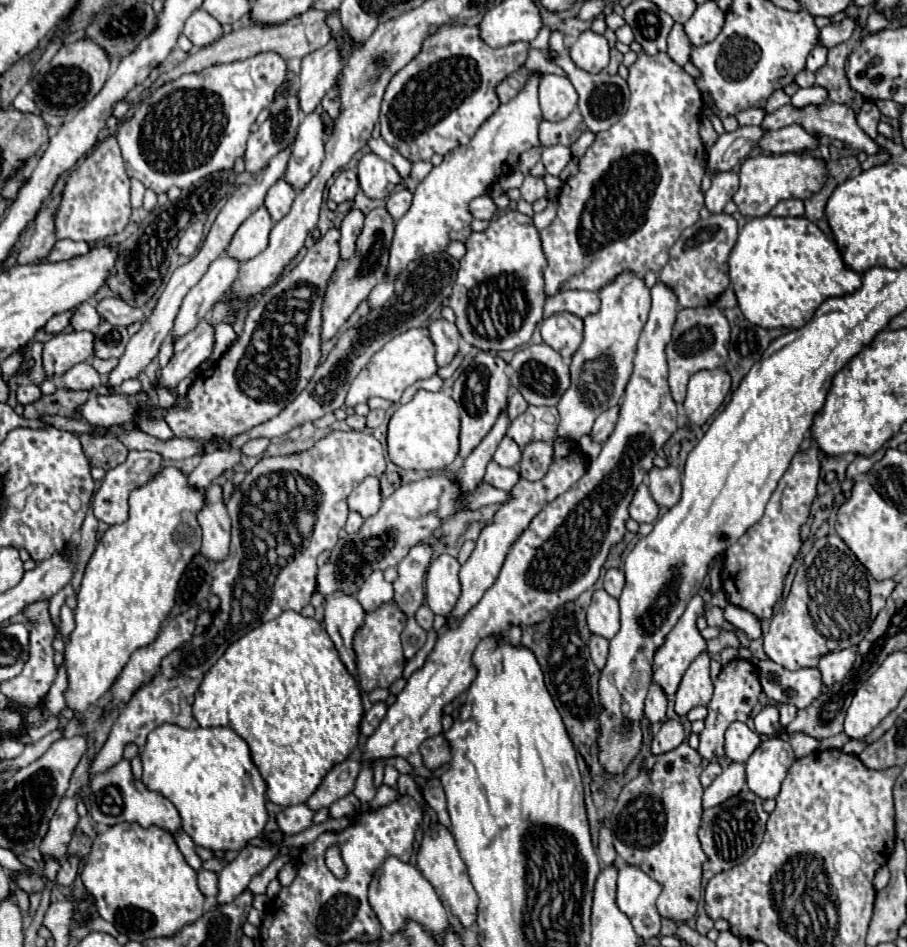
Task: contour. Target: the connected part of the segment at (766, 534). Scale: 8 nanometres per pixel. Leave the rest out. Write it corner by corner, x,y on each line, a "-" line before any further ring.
812,445
808,451
794,455
788,471
780,479
772,493
764,517
754,523
728,551
726,551
726,593
732,605
738,605
758,619
770,619
776,601
782,597
786,573
800,551
800,527
810,515
810,505
816,497
816,485
820,479
818,447

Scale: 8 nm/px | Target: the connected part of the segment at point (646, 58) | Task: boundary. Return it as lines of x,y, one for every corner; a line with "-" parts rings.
640,53
630,67
628,87
632,93
628,111
608,131
598,133
594,145
580,157
578,175
568,179
558,195
556,219
540,231
548,259
544,273
546,295
568,287
598,292
622,271
634,271
638,277
644,277
646,271
660,271
680,233
700,219
700,209
704,207
700,185
706,169
706,149
698,133
704,103
696,81
668,53

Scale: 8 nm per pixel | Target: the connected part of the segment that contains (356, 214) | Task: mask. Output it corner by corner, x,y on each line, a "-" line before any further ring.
352,207
346,217
342,219
340,225
340,255
342,259
350,259
354,253
354,243
362,231
362,223
364,223
364,213
356,207

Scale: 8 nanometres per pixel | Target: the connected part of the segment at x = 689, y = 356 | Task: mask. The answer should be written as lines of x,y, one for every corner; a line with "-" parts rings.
700,307
700,309
680,309
674,325
672,341
666,347
668,367
670,367
670,391
676,403
682,403
686,397
688,379
702,369
720,365
728,361
728,341
730,341
730,325
724,313
716,307

